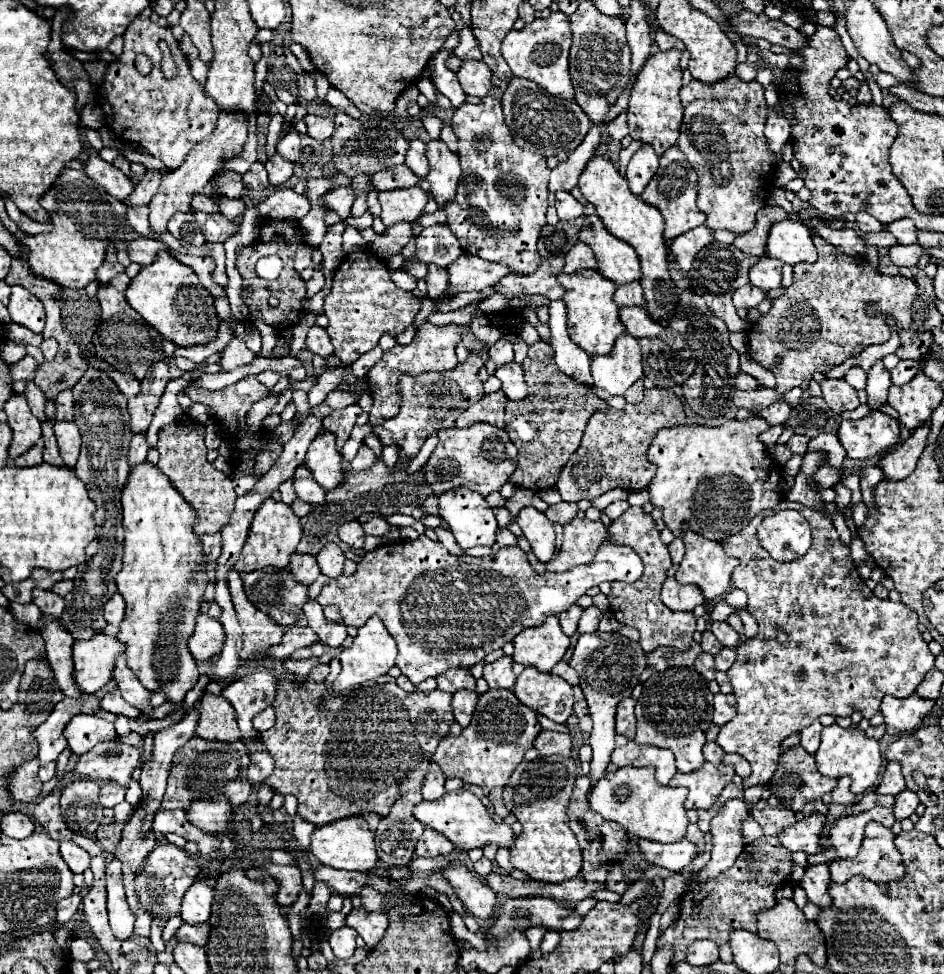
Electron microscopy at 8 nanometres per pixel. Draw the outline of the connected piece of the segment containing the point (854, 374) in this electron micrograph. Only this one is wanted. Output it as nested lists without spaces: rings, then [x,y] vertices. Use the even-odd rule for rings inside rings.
[[[860,366],[850,368],[850,370],[846,372],[844,380],[846,380],[852,388],[856,388],[856,390],[864,390],[864,388],[866,388],[866,372],[864,372]]]

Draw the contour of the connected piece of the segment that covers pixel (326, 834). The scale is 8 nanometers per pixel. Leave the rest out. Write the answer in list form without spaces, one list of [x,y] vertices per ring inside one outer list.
[[[350,816],[344,820],[332,822],[328,826],[320,826],[314,830],[310,842],[312,842],[310,852],[324,866],[330,866],[336,870],[356,870],[356,872],[370,872],[372,868],[376,868],[378,856],[376,856],[372,832],[362,816]]]

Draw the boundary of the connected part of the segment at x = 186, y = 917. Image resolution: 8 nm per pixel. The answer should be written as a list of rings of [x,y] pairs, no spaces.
[[[194,882],[192,888],[184,894],[180,916],[186,924],[202,924],[210,918],[210,908],[212,908],[212,898],[214,898],[214,888],[206,882]]]

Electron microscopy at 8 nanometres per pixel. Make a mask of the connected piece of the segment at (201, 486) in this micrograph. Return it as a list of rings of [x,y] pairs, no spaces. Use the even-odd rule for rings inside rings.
[[[172,422],[172,424],[162,426],[158,432],[156,450],[160,454],[160,460],[156,466],[170,478],[172,486],[182,494],[182,498],[196,512],[194,532],[196,534],[220,532],[220,528],[228,524],[228,518],[236,502],[236,492],[234,492],[230,476],[216,470],[206,460],[208,448],[204,446],[204,426],[200,422]],[[162,450],[176,450],[176,452],[170,452],[164,456]]]

